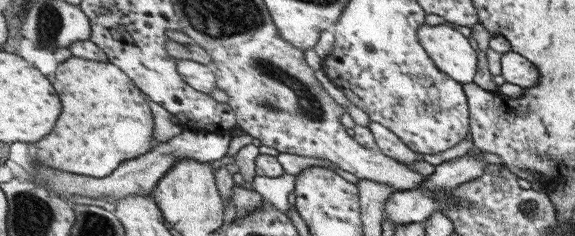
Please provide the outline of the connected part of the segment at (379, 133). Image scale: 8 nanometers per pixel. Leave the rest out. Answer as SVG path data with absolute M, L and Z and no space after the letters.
M370 120L369 130L373 133L376 146L383 155L390 156L403 164L409 164L422 160L422 155L408 148L405 143L384 125Z

